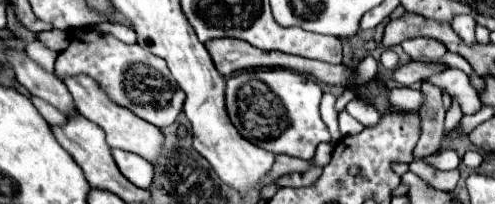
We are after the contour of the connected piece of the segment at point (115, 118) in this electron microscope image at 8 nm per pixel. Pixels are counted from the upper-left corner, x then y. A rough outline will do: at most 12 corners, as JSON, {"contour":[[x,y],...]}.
{"contour":[[87,75],[63,81],[113,149],[155,163],[163,129],[115,105]]}

